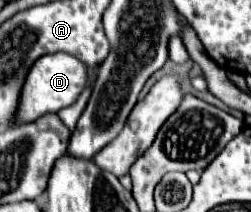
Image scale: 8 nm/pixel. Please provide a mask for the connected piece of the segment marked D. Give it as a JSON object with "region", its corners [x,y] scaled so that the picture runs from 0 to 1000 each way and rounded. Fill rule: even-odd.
{"region":[[[215,250],[215,259],[167,259],[112,335],[88,439],[80,439],[80,486],[64,514],[64,590],[120,580],[183,533],[223,533],[271,495],[287,495],[327,420],[343,410],[351,344],[343,307],[319,297],[303,269],[263,259],[263,250]]]}

